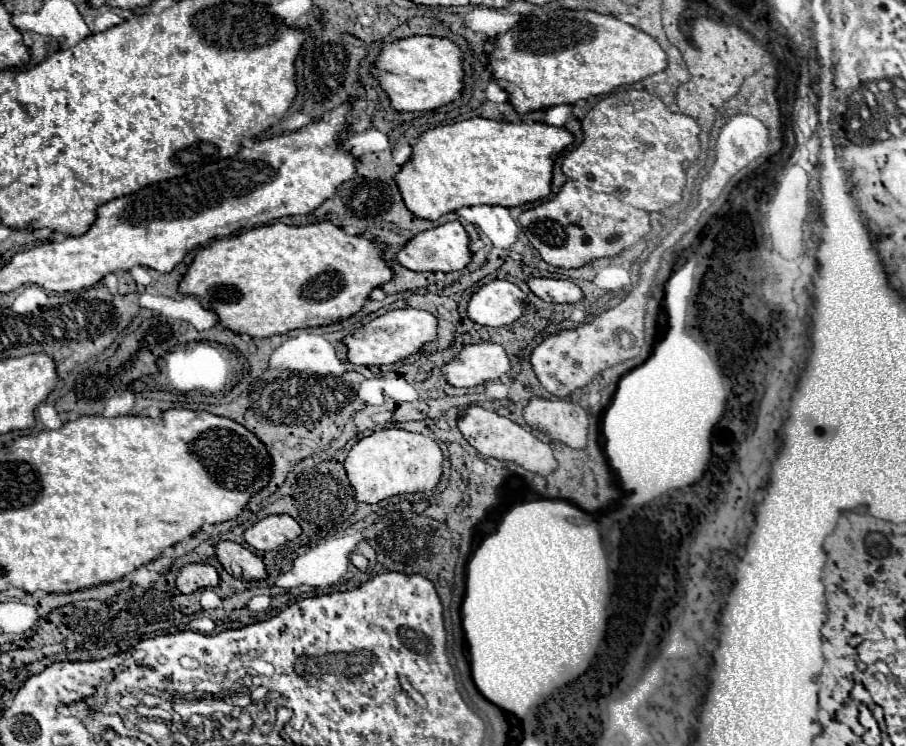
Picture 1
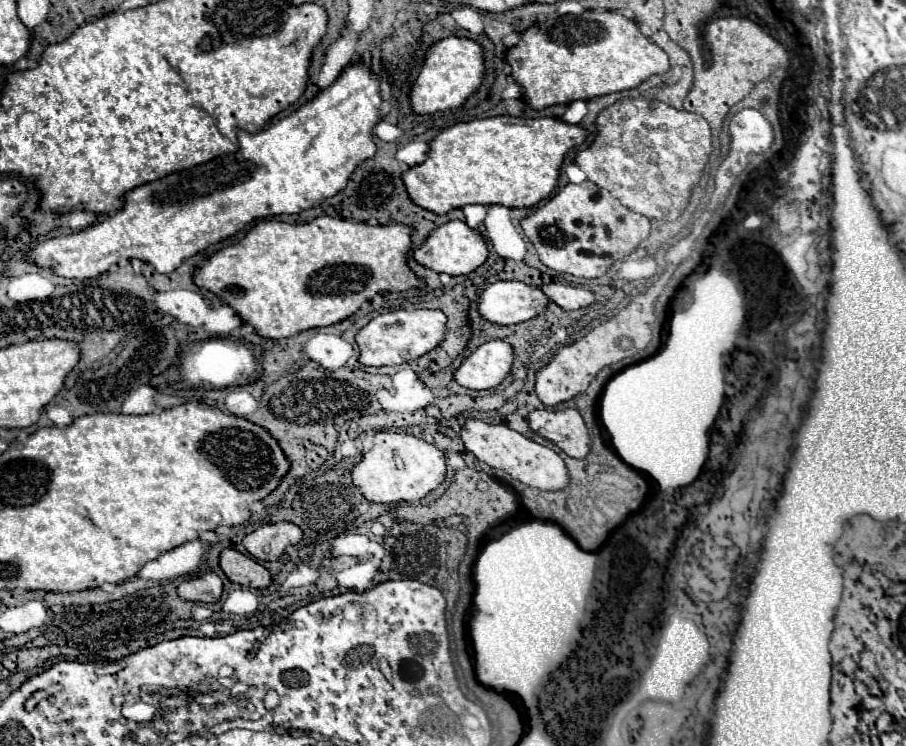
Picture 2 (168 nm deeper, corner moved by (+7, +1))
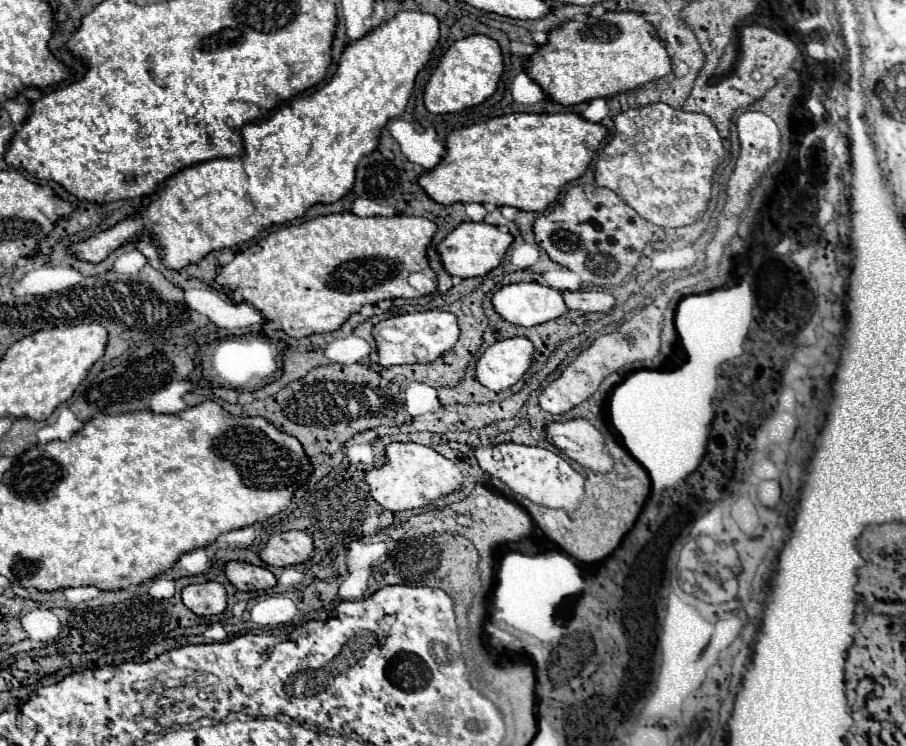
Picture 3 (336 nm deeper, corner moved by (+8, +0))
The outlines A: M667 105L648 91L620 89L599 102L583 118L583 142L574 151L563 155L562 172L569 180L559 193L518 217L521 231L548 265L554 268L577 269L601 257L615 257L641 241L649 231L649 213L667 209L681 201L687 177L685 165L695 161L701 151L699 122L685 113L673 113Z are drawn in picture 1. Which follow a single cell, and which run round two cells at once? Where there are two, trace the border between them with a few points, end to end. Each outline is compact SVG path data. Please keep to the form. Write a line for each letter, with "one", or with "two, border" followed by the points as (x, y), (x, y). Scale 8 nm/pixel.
A: two, border (569, 180), (579, 180), (595, 190), (611, 192), (622, 202), (648, 213)

